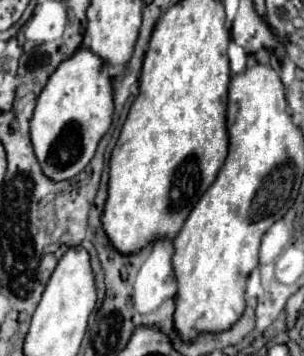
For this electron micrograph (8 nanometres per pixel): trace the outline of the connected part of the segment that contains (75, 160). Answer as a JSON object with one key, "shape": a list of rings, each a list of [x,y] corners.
{"shape":[[[79,48],[51,74],[43,88],[31,120],[31,144],[49,180],[69,180],[79,174],[95,154],[103,134],[111,126],[113,88],[103,60]]]}

